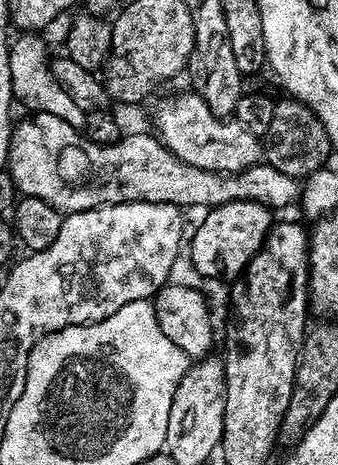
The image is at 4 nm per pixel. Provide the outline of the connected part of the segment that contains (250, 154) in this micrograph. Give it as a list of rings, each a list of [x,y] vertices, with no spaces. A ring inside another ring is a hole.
[[[196,93],[179,95],[172,103],[163,103],[155,111],[154,134],[164,147],[175,155],[181,156],[183,162],[191,163],[202,171],[218,171],[220,175],[235,175],[247,167],[254,167],[261,159],[261,139],[247,128],[243,128],[234,117],[219,118],[209,109],[209,105]]]

